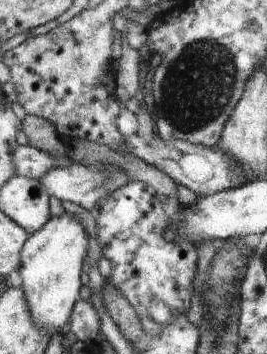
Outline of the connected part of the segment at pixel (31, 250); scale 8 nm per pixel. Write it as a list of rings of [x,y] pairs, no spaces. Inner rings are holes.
[[[70,212],[54,217],[46,227],[32,235],[22,251],[22,267],[19,274],[21,287],[32,307],[32,315],[38,327],[48,327],[52,333],[69,329],[73,311],[82,291],[84,261],[88,259],[90,237],[84,225]]]

